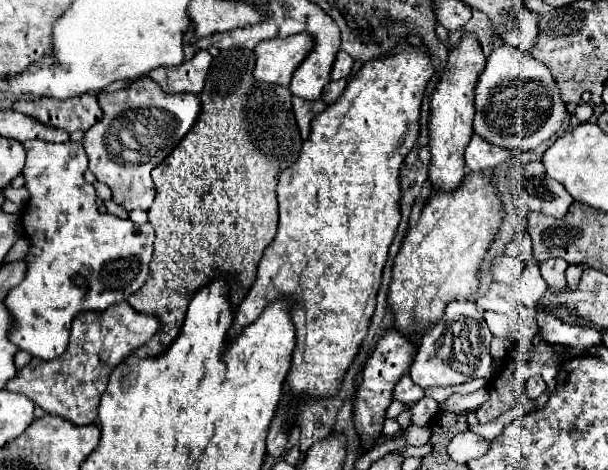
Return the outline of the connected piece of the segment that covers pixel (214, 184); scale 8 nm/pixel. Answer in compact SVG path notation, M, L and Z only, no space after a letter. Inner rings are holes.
M233 48L221 50L209 68L205 88L199 94L203 110L189 136L185 136L177 148L153 170L153 182L157 196L149 208L149 222L155 228L155 252L151 260L151 272L145 286L129 296L129 304L143 314L153 314L159 318L159 332L141 346L137 358L155 358L163 354L185 320L187 306L193 294L203 288L203 284L223 278L229 286L231 306L237 308L245 298L247 290L255 282L257 264L263 250L273 242L277 232L277 178L279 172L289 168L301 150L301 134L291 108L291 92L283 86L261 84L253 78L255 52Z

